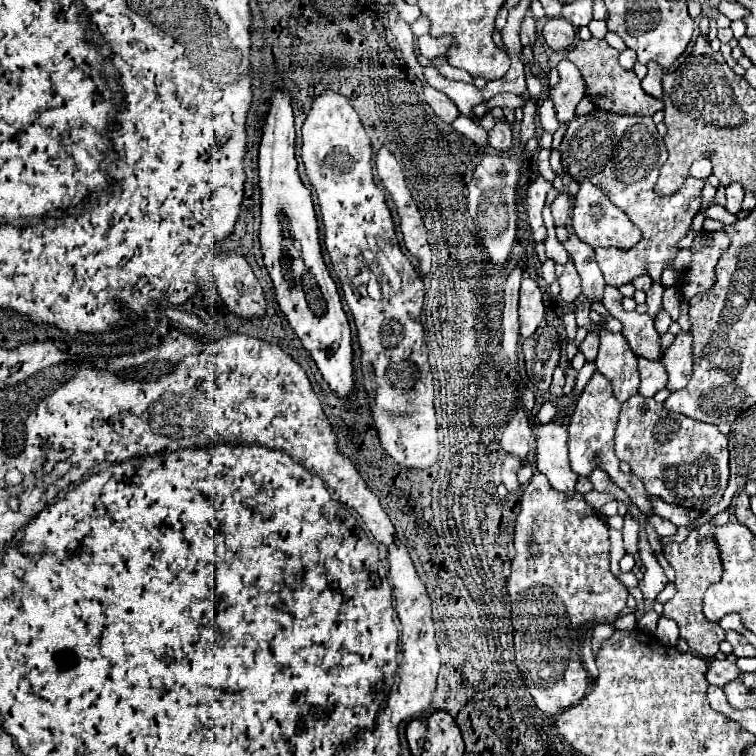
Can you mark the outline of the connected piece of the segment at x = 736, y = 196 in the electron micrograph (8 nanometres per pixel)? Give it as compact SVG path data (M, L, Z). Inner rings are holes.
M733 183L727 187L727 211L737 215L741 211L741 203L743 203L743 197L745 197L745 191L741 189L741 185Z

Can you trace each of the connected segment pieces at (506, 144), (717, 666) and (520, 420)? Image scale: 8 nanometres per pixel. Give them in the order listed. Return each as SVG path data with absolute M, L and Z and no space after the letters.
M497 123L495 129L489 131L489 145L497 151L509 151L513 149L513 135L511 129L505 123Z
M717 659L709 661L709 671L707 671L709 685L715 685L715 687L723 689L727 683L731 683L739 675L741 675L741 669L727 659L725 661L717 661Z
M517 409L513 413L513 419L507 423L499 445L505 451L517 455L521 461L525 461L527 453L529 453L529 441L531 441L531 426L527 419L527 411Z

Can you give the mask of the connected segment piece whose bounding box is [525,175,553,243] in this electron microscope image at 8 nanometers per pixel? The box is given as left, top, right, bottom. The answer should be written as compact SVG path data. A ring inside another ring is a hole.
M541 175L529 183L527 187L527 197L525 197L525 207L527 207L527 221L533 231L533 241L543 243L547 239L547 229L541 217L541 211L545 207L545 195L553 185L547 183Z

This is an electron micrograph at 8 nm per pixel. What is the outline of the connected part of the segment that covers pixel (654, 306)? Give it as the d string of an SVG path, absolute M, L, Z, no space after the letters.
M653 281L653 285L651 285L651 289L649 291L645 291L645 295L647 295L647 307L649 307L649 315L651 317L655 317L661 309L663 309L663 305L661 305L661 297L663 297L663 287L659 285L659 281Z

